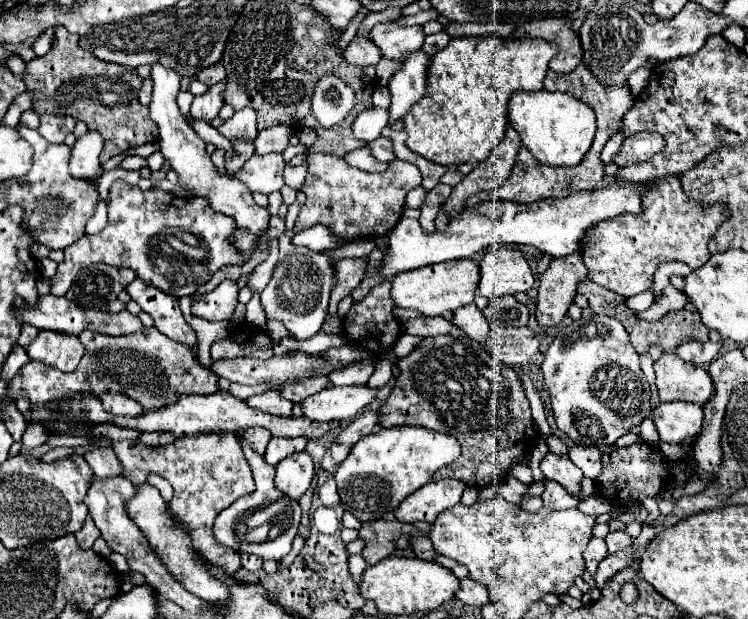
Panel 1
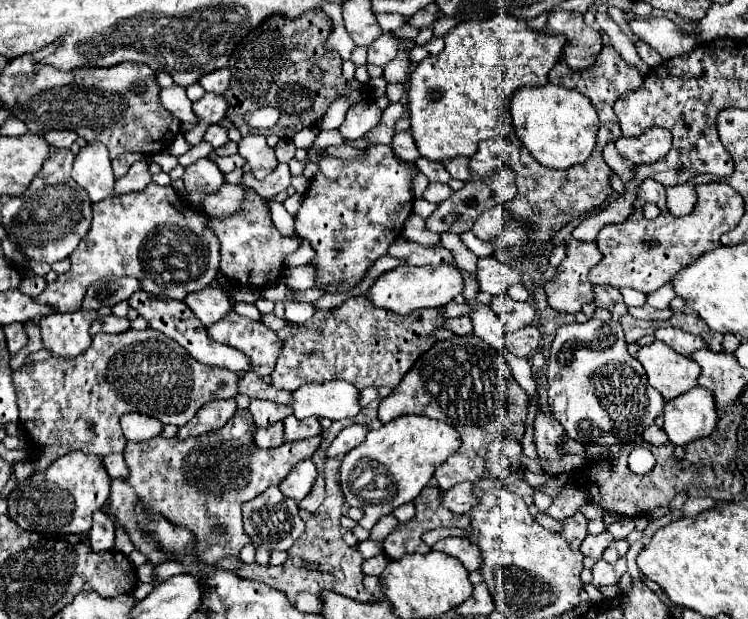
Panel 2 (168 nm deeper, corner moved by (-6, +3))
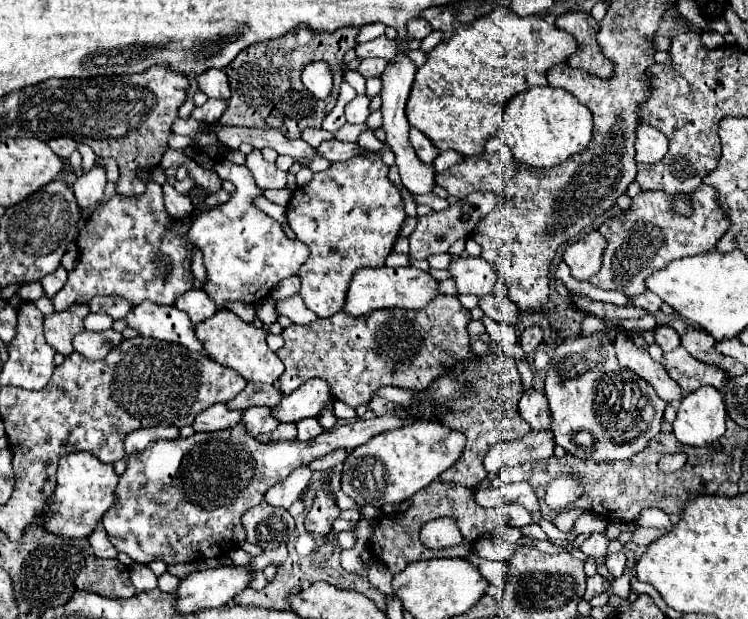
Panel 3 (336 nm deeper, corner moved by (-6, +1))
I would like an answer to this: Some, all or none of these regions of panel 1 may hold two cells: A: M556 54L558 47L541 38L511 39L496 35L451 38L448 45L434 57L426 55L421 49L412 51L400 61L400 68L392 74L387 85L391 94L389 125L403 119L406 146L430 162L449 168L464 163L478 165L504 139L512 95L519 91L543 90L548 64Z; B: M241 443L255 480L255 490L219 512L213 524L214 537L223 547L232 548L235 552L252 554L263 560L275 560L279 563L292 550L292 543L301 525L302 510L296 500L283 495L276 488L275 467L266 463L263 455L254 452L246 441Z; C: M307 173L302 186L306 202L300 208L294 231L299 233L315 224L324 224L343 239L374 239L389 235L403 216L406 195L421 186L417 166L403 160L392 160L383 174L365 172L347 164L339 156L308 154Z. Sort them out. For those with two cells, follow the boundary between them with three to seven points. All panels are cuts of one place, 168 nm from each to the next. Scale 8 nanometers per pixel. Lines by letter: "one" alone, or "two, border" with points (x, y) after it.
A: two, border (433, 57), (428, 64), (424, 93), (403, 118)
B: one
C: one

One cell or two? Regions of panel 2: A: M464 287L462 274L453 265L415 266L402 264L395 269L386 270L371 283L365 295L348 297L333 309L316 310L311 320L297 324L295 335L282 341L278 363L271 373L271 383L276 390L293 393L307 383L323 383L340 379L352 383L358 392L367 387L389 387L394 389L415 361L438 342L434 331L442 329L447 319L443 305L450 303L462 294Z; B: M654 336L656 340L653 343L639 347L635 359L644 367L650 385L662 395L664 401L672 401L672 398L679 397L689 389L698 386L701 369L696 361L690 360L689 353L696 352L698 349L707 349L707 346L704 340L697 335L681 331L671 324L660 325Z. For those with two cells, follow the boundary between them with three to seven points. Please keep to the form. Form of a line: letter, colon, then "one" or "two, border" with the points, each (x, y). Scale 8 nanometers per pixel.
A: two, border (364, 296), (376, 306), (399, 314), (408, 314), (419, 308), (441, 306)
B: two, border (656, 340), (661, 340), (678, 353), (688, 356)

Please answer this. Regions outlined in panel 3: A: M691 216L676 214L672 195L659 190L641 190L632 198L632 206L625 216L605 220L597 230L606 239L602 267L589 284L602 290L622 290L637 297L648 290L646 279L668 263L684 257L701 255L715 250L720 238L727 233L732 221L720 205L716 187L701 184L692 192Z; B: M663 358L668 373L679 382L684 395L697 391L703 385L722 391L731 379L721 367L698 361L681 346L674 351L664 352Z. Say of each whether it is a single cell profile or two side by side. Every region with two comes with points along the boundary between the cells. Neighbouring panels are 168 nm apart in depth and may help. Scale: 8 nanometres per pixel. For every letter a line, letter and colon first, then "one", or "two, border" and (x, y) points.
A: one
B: one

